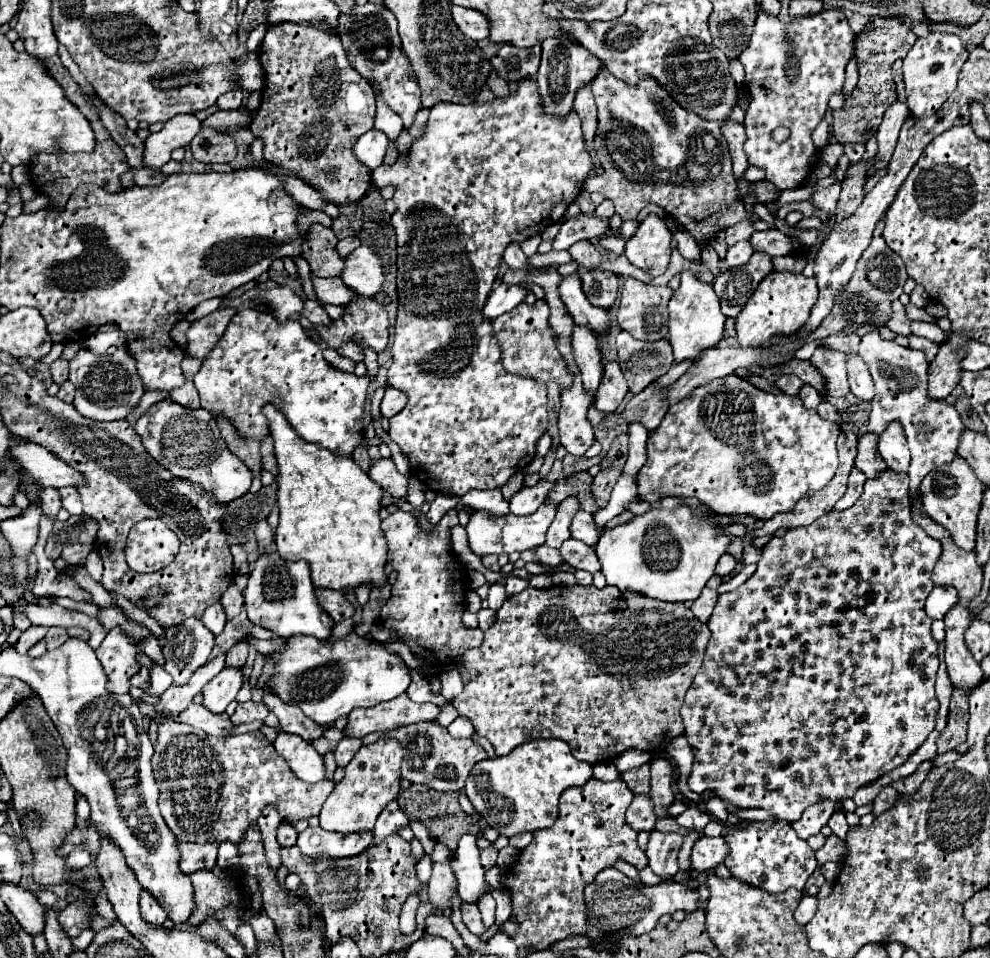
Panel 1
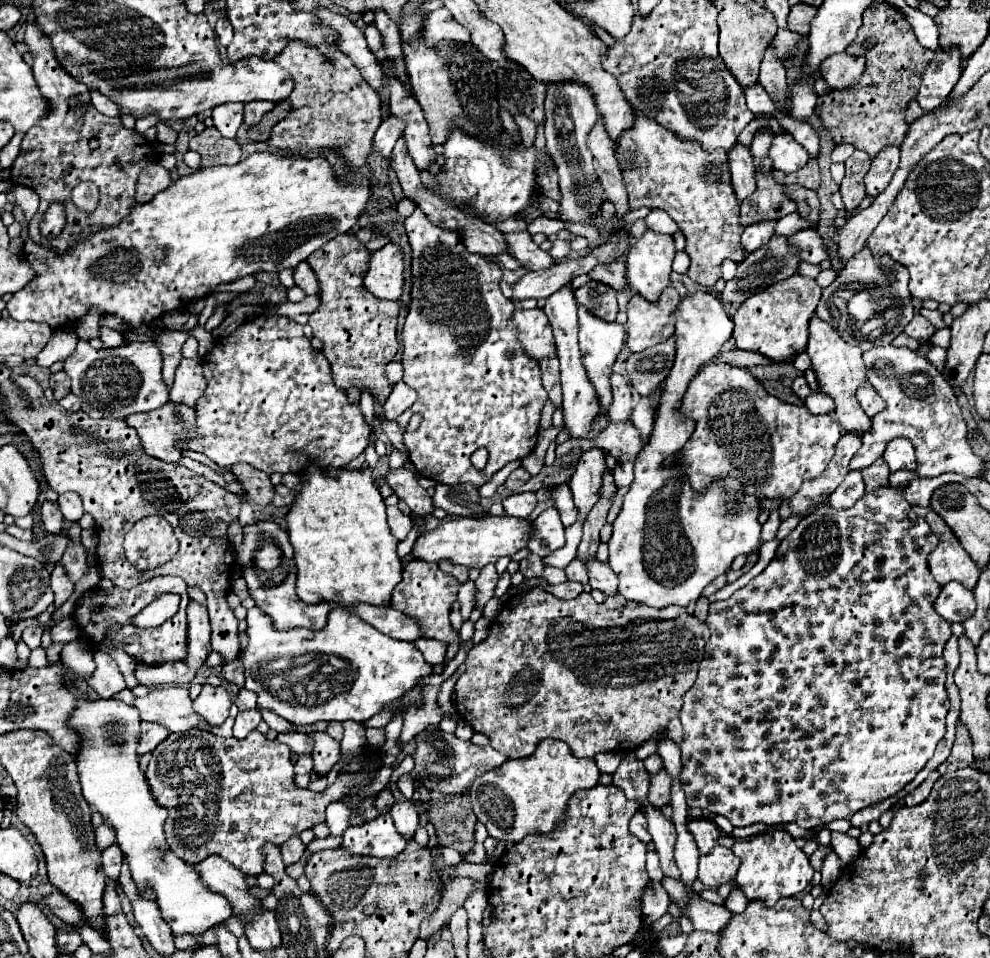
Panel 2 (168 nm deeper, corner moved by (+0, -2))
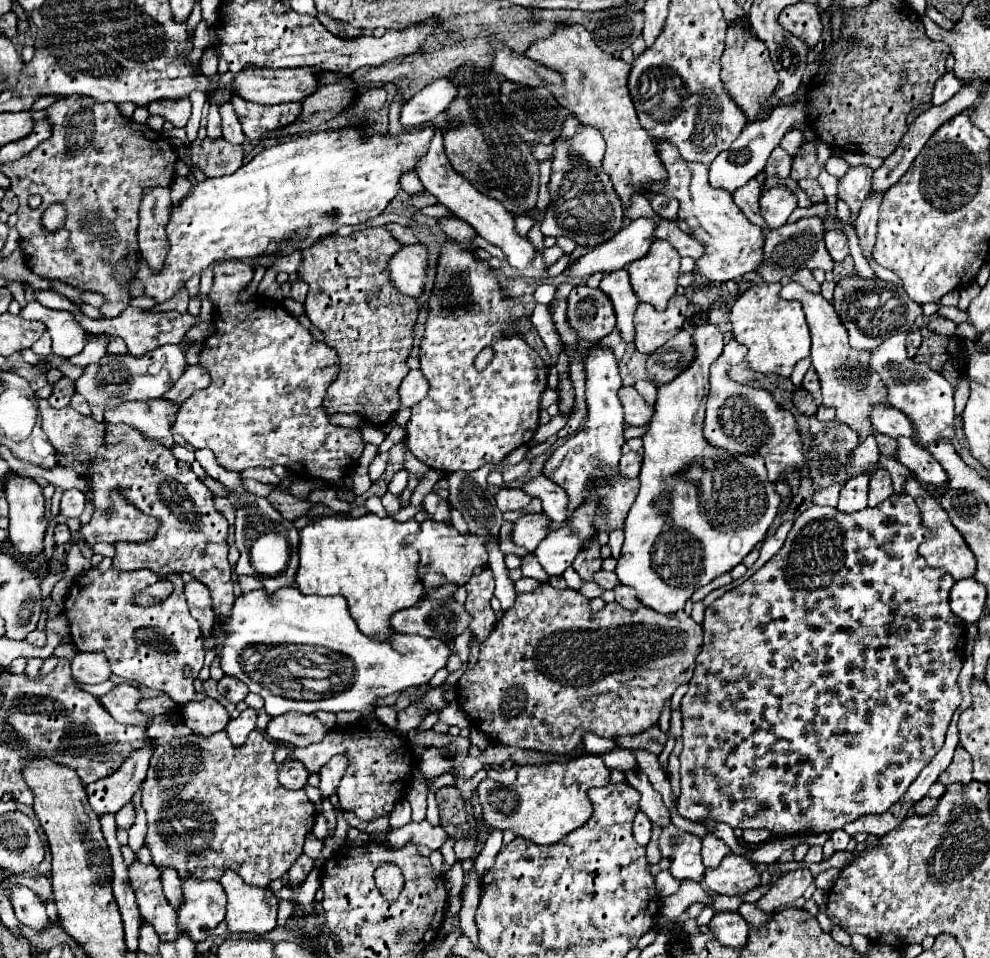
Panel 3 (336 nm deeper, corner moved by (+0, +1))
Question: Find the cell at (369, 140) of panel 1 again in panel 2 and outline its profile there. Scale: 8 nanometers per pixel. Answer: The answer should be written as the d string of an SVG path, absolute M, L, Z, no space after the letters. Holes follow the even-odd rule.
M392 116L392 118L386 120L386 122L382 122L380 128L378 128L378 132L376 132L376 136L374 136L372 146L374 146L384 158L390 158L396 140L404 134L404 126L406 126L406 124L404 124L400 118L396 118L396 116Z

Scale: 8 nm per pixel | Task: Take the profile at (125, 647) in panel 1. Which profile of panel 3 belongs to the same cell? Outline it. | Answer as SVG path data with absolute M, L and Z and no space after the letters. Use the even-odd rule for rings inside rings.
M102 651L98 653L76 653L72 659L72 677L80 683L104 683L112 675L110 663Z

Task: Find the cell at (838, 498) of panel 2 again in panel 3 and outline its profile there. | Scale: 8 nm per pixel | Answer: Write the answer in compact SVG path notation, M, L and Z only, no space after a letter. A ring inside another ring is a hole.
M862 473L858 477L852 477L846 481L846 485L840 491L840 499L838 499L838 509L844 513L850 511L858 511L864 509L868 505L868 473Z

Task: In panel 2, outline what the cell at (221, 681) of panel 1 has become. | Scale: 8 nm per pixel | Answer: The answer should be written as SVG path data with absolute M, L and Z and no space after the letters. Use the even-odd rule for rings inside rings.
M204 684L200 696L194 700L194 712L198 712L208 724L222 724L228 718L230 706L230 694L222 686L212 688Z

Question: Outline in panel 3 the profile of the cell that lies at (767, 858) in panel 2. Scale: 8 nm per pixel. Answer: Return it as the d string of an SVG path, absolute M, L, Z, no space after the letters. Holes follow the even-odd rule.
M796 869L786 875L780 875L776 883L756 901L756 907L764 913L774 913L780 907L792 905L798 897L804 895L806 887L814 881L808 869Z

